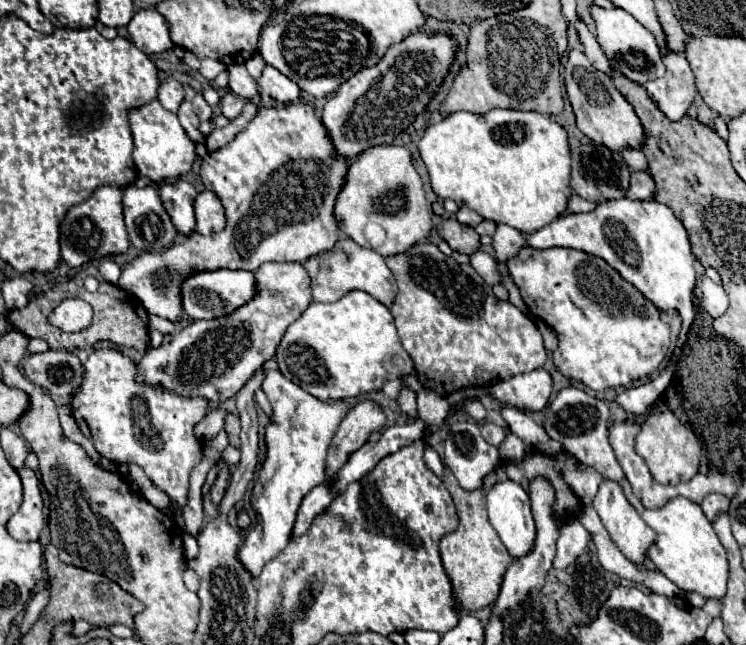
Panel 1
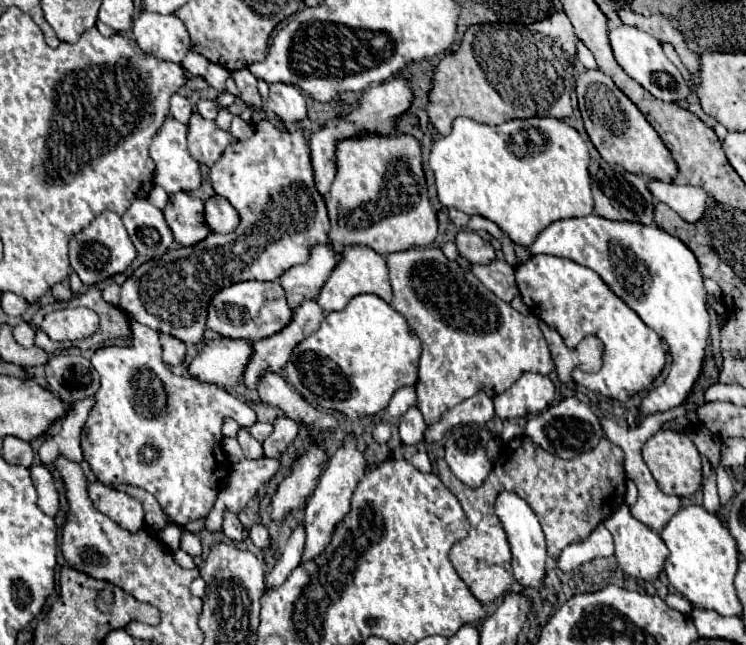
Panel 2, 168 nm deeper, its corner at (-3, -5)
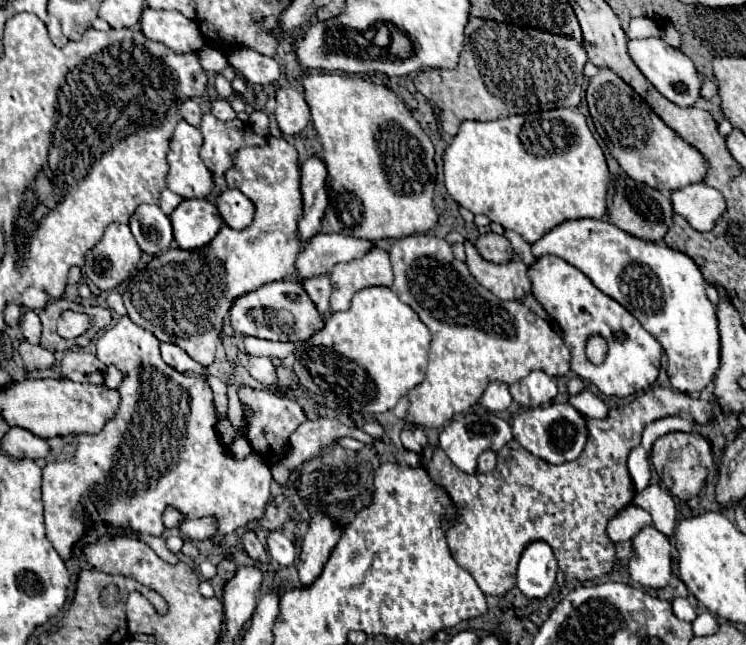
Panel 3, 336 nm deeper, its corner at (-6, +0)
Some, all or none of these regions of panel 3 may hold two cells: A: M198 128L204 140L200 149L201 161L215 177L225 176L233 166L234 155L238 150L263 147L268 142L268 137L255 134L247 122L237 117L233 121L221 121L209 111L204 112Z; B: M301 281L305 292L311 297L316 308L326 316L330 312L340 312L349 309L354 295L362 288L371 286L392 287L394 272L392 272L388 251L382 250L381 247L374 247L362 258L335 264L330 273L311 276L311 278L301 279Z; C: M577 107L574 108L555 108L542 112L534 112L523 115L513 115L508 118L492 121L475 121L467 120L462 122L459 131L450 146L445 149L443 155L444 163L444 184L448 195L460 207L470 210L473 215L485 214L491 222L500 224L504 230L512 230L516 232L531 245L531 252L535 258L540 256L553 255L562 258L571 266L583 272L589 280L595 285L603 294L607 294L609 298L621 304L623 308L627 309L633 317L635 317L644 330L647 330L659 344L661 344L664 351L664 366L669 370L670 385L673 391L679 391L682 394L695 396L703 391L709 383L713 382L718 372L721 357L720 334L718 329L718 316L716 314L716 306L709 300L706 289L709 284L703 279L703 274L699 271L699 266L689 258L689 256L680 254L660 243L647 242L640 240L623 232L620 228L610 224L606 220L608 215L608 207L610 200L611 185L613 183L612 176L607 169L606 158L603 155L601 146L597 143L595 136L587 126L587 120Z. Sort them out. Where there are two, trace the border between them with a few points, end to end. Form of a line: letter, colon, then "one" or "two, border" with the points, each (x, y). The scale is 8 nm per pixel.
A: one
B: two, border (330, 273), (329, 309), (331, 311)
C: two, border (604, 219), (583, 217), (563, 221), (547, 231), (531, 245)

